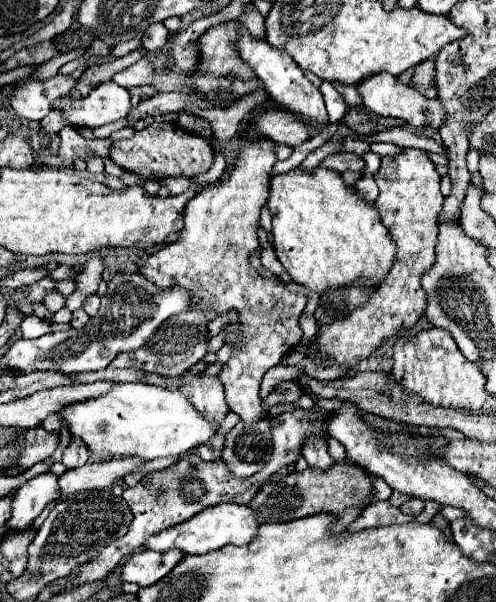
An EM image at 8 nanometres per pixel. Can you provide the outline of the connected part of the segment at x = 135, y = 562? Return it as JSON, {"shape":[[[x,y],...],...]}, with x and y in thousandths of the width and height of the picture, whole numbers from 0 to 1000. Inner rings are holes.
{"shape":[[[357,910],[333,917],[288,914],[256,930],[256,937],[244,947],[244,960],[252,967],[272,967],[280,973],[304,973],[321,967],[329,957],[337,957],[365,934],[369,924],[373,917]]]}

